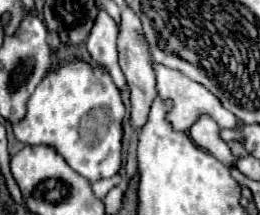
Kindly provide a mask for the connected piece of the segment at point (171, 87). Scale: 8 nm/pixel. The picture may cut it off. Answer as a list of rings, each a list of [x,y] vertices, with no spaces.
[[[153,64],[153,70],[157,74],[157,92],[159,92],[159,96],[165,96],[165,100],[171,102],[171,108],[169,108],[169,124],[173,124],[173,128],[177,128],[177,132],[187,132],[191,128],[191,124],[199,118],[201,112],[209,112],[213,116],[213,120],[221,128],[241,130],[241,126],[237,124],[237,118],[229,110],[225,110],[221,106],[221,102],[207,88],[203,88],[201,84],[197,84],[191,78],[183,76],[181,72],[171,70],[171,68],[165,68],[161,64]]]

